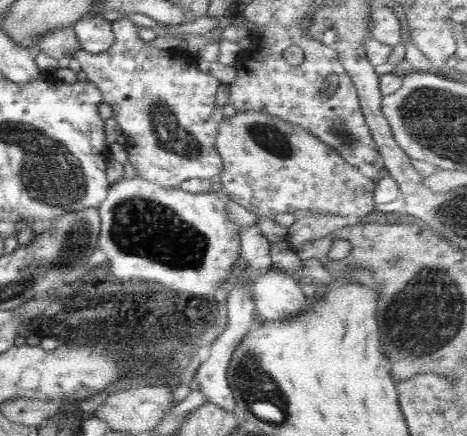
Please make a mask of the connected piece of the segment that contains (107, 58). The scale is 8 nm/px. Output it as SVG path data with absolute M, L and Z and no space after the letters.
M123 17L111 22L113 43L103 53L90 54L75 49L71 58L78 61L86 80L100 92L101 102L110 105L111 117L121 129L125 137L123 149L127 153L127 161L133 170L144 181L149 181L158 187L170 189L179 187L179 183L186 179L210 179L219 175L222 162L216 151L214 142L218 129L219 116L211 116L214 109L214 92L219 81L211 75L206 75L197 65L186 69L174 69L164 65L162 51L146 46L144 41L137 36L137 26L128 17Z

